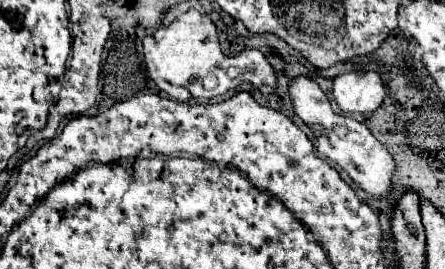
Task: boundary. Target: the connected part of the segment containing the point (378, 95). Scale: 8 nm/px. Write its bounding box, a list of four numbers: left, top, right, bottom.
[332,73,384,113]

